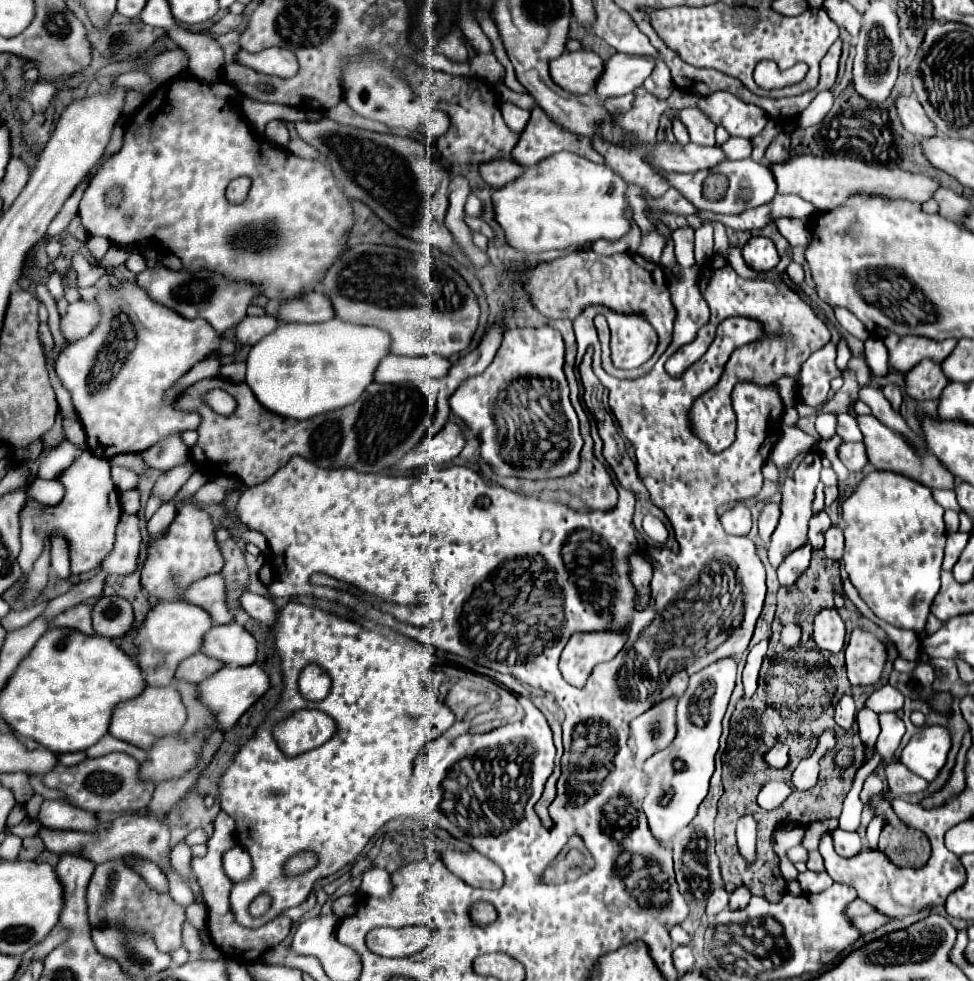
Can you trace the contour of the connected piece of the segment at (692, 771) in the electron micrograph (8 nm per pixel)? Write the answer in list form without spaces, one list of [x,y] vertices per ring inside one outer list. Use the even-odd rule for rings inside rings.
[[[725,658],[723,662],[715,662],[705,670],[693,674],[689,688],[677,704],[675,740],[659,754],[653,754],[643,766],[645,774],[649,776],[649,792],[643,802],[643,810],[649,818],[651,832],[655,834],[655,838],[659,838],[659,842],[671,842],[675,832],[683,830],[683,826],[687,826],[695,818],[701,800],[707,796],[709,778],[715,770],[713,758],[721,738],[721,720],[735,686],[735,674],[737,658]]]

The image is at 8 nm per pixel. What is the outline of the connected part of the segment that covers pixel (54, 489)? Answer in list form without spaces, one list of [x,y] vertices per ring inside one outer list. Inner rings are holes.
[[[35,478],[27,492],[39,494],[39,498],[49,498],[49,502],[61,502],[61,498],[65,494],[63,484],[59,480],[43,480],[43,478]]]

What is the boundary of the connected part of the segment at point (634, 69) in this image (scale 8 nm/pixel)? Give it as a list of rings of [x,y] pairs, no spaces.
[[[617,52],[605,64],[605,72],[599,80],[599,86],[595,88],[595,94],[601,100],[629,94],[635,88],[643,86],[643,82],[655,70],[655,64],[657,60],[651,56],[631,56]]]

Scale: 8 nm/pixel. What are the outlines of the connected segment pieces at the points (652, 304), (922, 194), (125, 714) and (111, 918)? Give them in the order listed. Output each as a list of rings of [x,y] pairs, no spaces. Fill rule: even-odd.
[[[589,248],[573,252],[565,258],[541,264],[533,268],[531,280],[525,286],[531,304],[547,318],[577,318],[587,306],[601,304],[609,310],[621,314],[639,314],[655,328],[659,336],[659,346],[653,354],[653,362],[665,352],[671,344],[673,322],[675,322],[675,306],[671,304],[671,294],[665,282],[665,274],[661,266],[643,260],[639,254],[613,254],[613,256],[599,256]]]
[[[801,154],[795,158],[789,158],[783,164],[769,164],[769,170],[775,176],[777,182],[777,194],[797,194],[803,200],[811,202],[817,210],[833,210],[841,204],[841,196],[851,196],[857,192],[865,194],[879,194],[887,198],[903,198],[913,202],[927,202],[933,198],[933,194],[941,188],[939,182],[925,174],[913,174],[899,168],[877,168],[867,166],[859,160],[851,158],[821,158],[811,154]]]
[[[147,686],[143,694],[139,694],[139,698],[133,698],[131,702],[123,702],[115,708],[109,734],[137,748],[149,750],[159,738],[177,734],[183,728],[185,720],[187,720],[187,712],[181,702],[181,694],[175,690],[175,686],[167,686],[167,688]]]
[[[109,860],[97,864],[93,878],[87,890],[87,904],[89,904],[89,922],[93,926],[105,924],[123,924],[135,932],[149,932],[153,934],[159,950],[173,952],[181,942],[181,924],[183,924],[183,908],[165,892],[157,892],[147,882],[127,868],[121,860]]]

